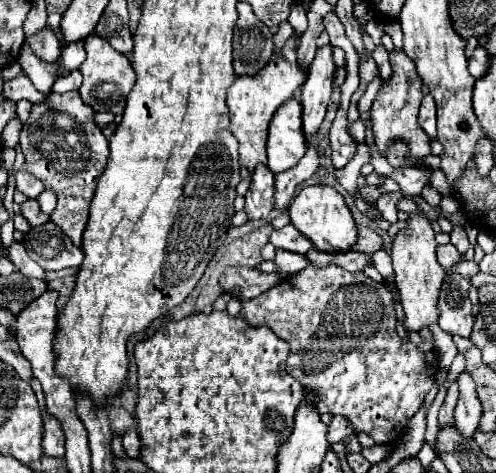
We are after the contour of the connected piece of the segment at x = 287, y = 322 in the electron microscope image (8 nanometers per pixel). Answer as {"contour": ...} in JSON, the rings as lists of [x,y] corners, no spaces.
{"contour":[[[310,265],[286,277],[260,297],[242,301],[240,317],[252,327],[270,327],[278,337],[290,343],[286,369],[308,393],[316,395],[314,407],[318,413],[346,417],[356,433],[368,433],[378,445],[390,445],[404,433],[434,383],[434,369],[438,367],[434,341],[422,339],[418,345],[404,343],[396,333],[396,311],[390,291],[362,271],[350,273],[338,265]]]}

